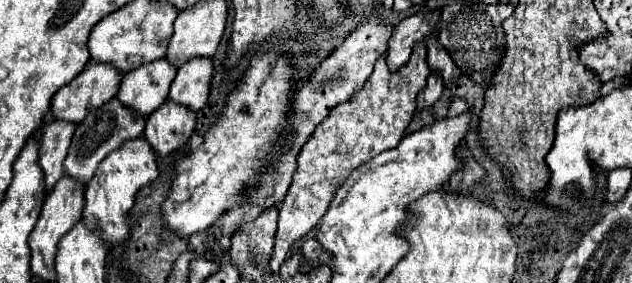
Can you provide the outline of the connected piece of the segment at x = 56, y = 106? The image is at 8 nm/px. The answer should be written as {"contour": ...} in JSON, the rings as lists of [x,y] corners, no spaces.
{"contour":[[[90,63],[72,83],[64,85],[52,99],[52,115],[58,121],[78,123],[84,117],[116,97],[120,87],[120,73],[112,65]]]}

